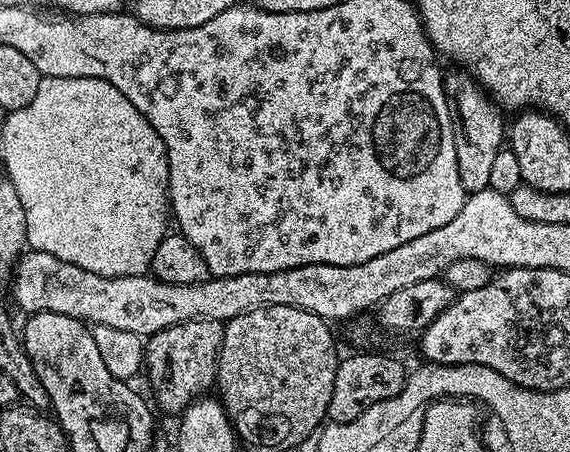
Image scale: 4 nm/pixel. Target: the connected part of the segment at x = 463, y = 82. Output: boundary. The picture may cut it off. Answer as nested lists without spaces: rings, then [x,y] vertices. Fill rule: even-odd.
[[[460,73],[447,78],[446,89],[449,94],[454,95],[454,117],[458,122],[455,126],[458,177],[462,179],[465,194],[469,194],[488,188],[494,155],[506,141],[506,121],[504,125],[505,114],[501,106],[471,76]]]

